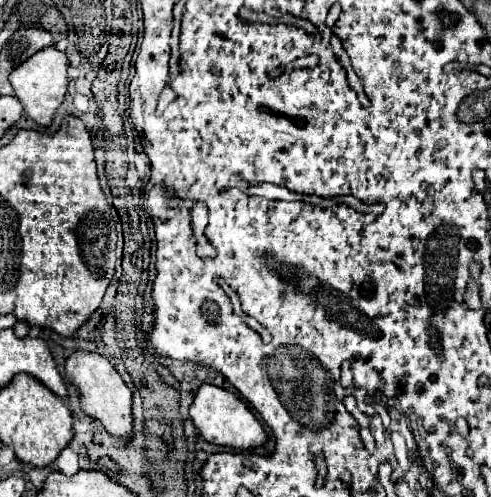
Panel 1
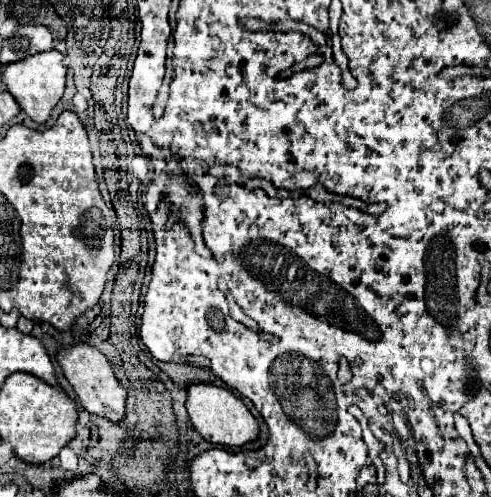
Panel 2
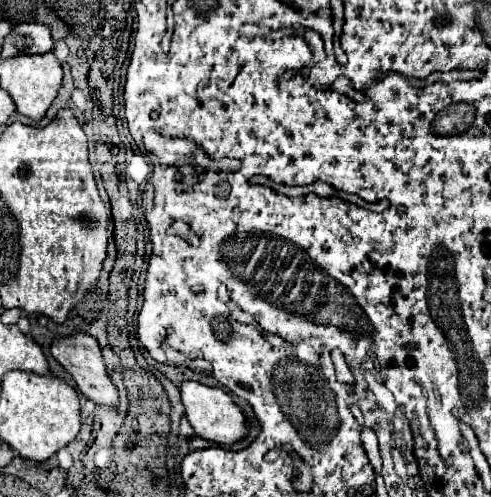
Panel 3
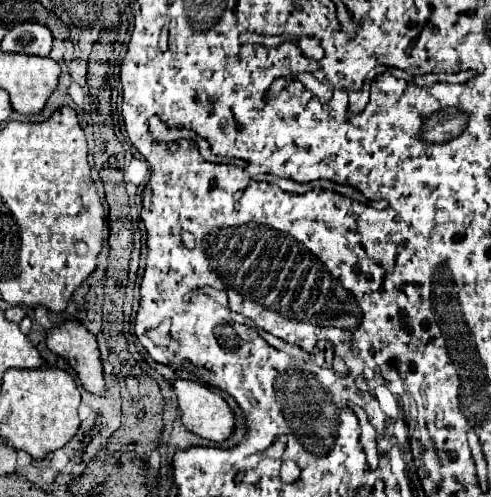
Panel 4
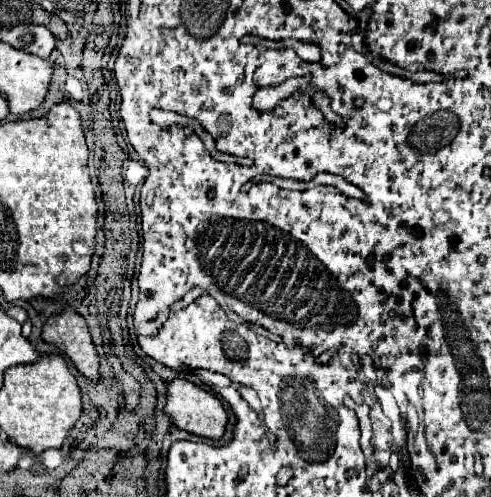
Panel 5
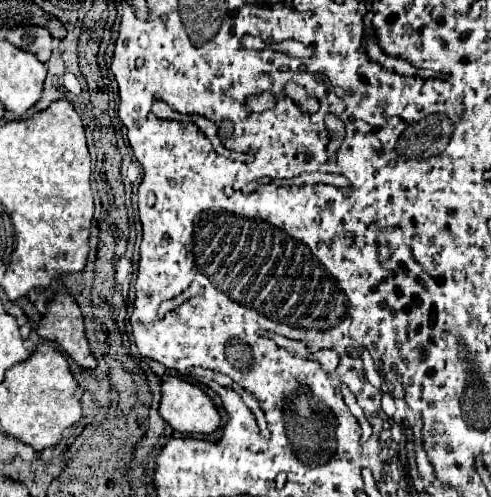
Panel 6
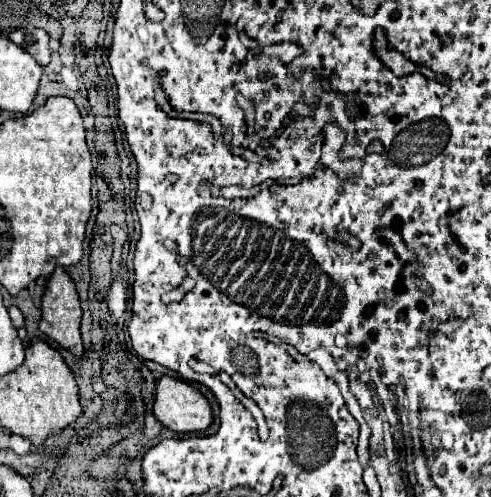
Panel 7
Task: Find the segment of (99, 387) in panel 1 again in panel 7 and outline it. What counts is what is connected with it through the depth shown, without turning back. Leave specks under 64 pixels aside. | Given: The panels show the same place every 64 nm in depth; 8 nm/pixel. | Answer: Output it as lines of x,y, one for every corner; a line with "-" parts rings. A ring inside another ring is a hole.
56,268
54,274
48,280
44,298
42,298
42,320
38,324
40,332
58,342
62,348
70,350
74,356
84,356
84,344
80,336
80,320
82,320
82,308
80,308
80,298
76,294
76,286
66,274
64,268

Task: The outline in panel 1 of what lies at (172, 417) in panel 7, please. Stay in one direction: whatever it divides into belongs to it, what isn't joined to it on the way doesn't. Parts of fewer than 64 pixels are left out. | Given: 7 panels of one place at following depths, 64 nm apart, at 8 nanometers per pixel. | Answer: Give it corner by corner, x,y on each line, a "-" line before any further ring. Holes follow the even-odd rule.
202,384
196,394
194,394
194,404
190,406
190,418
200,432
200,436
218,446
228,446
236,450
248,450
248,448
260,448
268,442
268,436
256,416
244,406
244,402
230,390
212,386
212,384

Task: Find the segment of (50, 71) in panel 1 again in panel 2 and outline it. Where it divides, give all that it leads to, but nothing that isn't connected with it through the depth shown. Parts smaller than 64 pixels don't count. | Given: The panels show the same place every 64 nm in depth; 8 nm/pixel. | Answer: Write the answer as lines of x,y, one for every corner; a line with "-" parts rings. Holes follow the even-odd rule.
48,50
48,52
40,52
34,56
28,56
20,62
8,64
8,68
4,66
2,70
2,80
8,86
8,92
16,98
16,102
20,104
20,108
38,124
44,124
50,118
52,108
58,104
58,100
64,94
66,88
66,64
64,64
64,56
58,50

